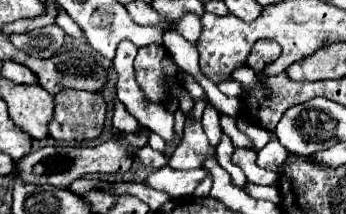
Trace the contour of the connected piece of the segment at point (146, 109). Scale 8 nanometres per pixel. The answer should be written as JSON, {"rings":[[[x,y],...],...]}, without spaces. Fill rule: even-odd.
{"rings":[[[124,40],[124,44],[120,44],[116,52],[114,68],[118,72],[118,100],[124,104],[128,114],[132,114],[140,122],[140,126],[162,136],[166,144],[176,146],[178,136],[174,132],[174,114],[168,112],[164,104],[148,100],[136,82],[134,76],[136,52],[138,48],[128,40]]]}

